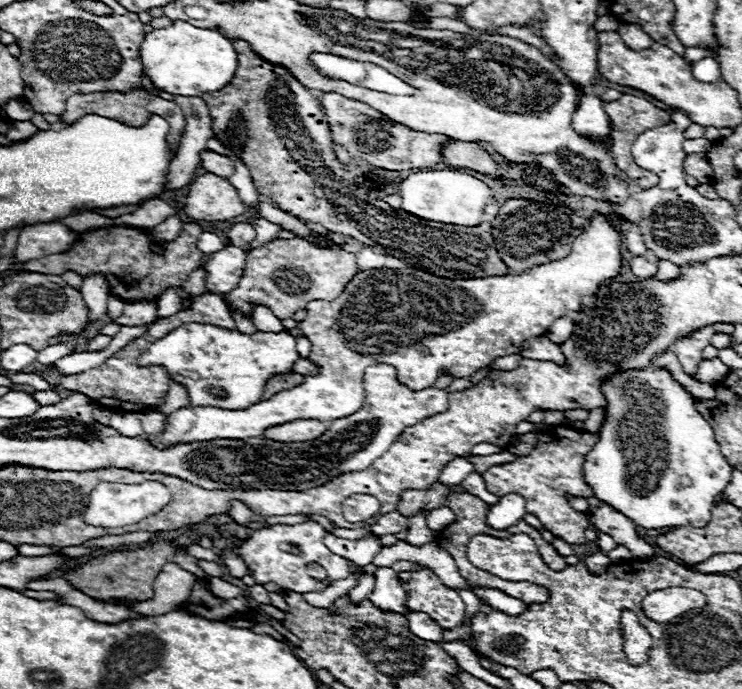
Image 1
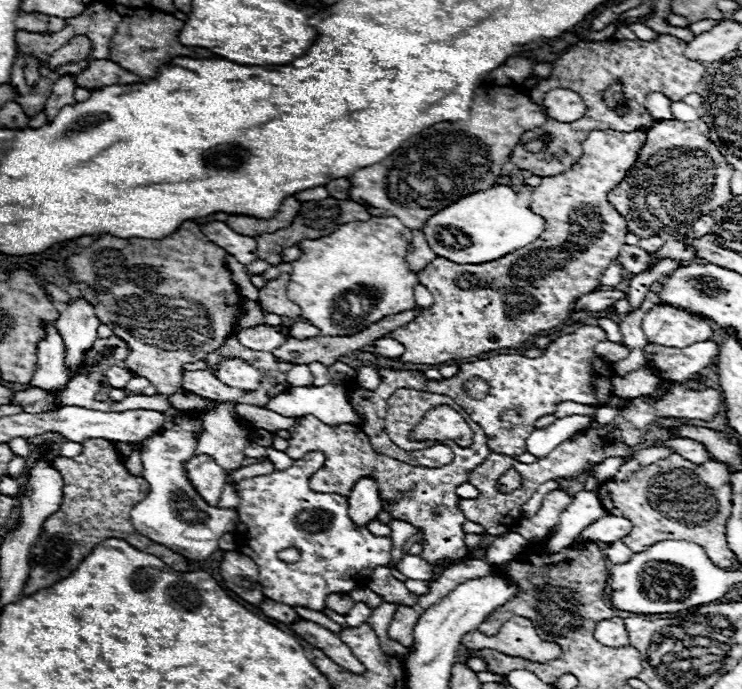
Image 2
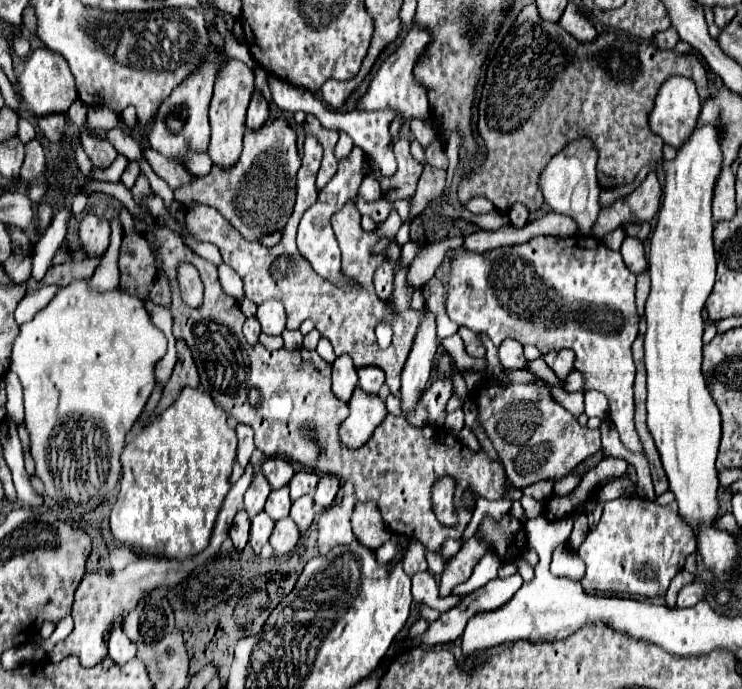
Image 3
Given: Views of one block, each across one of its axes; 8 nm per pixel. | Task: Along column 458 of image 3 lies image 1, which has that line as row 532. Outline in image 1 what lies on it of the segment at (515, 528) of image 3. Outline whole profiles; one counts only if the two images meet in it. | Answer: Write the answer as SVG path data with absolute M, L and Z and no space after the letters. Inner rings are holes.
M554 426L540 436L538 446L528 456L488 468L482 474L486 488L496 496L506 496L512 492L524 496L528 514L534 514L546 530L550 530L556 538L568 544L584 544L586 542L584 530L590 526L590 520L582 512L570 508L566 494L584 496L584 498L590 496L592 490L584 484L582 478L582 462L586 452L590 452L590 448L596 442L598 442L598 434L574 430L568 426Z

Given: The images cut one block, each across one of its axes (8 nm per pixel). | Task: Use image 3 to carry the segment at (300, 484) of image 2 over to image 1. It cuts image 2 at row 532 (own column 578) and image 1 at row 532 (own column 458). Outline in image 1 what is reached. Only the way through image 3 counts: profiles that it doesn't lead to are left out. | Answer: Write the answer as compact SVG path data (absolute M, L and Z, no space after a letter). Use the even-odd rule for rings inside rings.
M304 522L304 524L294 524L294 526L286 526L286 524L272 524L272 526L264 526L260 530L254 530L248 538L246 544L242 544L242 548L238 550L240 556L244 558L252 578L256 580L256 584L266 584L266 582L274 582L278 586L282 586L284 590L292 590L298 594L306 594L306 592L322 592L328 586L332 586L336 580L348 578L350 570L348 570L348 560L332 554L326 544L324 544L324 528L318 522ZM308 562L318 562L326 568L328 578L326 580L316 580L312 576L306 574L306 564Z

